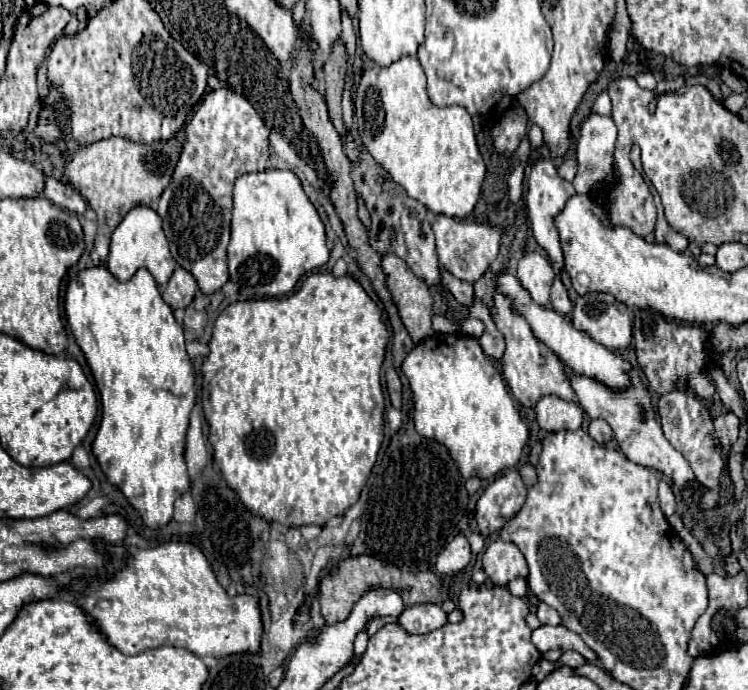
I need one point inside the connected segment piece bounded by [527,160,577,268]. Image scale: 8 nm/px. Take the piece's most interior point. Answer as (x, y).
(547, 192)

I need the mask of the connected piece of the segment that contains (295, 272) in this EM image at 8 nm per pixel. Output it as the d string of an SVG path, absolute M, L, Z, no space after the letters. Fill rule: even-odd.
M267 170L255 174L243 174L237 178L233 188L233 220L231 220L231 242L227 248L229 280L239 286L239 294L245 300L279 298L289 294L301 276L311 274L329 260L325 246L325 226L305 196L299 178L291 170Z

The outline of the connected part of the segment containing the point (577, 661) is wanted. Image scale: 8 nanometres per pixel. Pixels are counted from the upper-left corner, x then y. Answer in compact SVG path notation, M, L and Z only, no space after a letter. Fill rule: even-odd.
M569 650L569 652L563 652L563 654L561 654L561 658L557 660L557 664L567 664L567 666L571 666L571 668L577 668L577 666L583 666L583 664L585 664L585 658L583 658L579 652Z

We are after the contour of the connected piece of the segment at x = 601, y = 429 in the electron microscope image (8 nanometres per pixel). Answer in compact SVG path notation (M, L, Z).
M591 420L589 424L589 436L597 442L597 444L605 444L613 438L613 430L605 420Z

